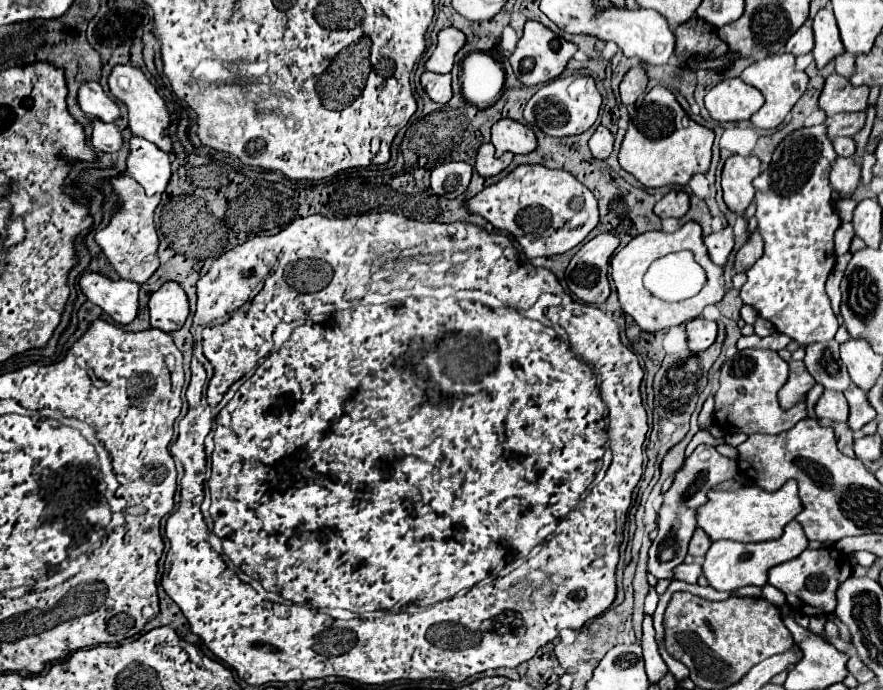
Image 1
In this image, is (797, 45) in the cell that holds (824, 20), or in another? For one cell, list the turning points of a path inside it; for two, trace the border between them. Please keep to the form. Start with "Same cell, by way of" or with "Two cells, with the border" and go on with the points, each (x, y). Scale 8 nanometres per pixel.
Two cells, with the border (811, 19), (811, 27), (813, 30), (815, 40), (815, 44), (812, 51)

